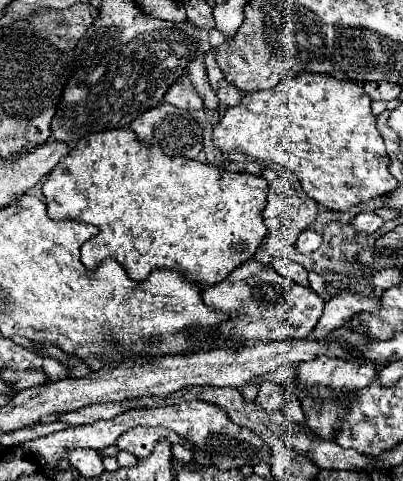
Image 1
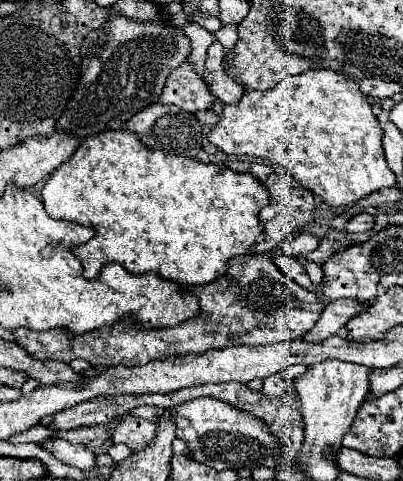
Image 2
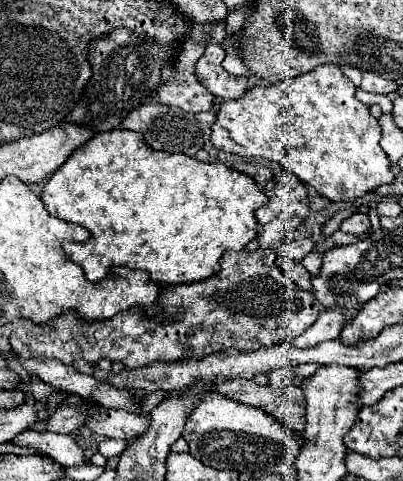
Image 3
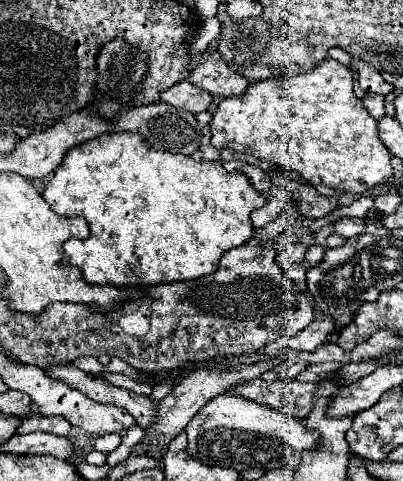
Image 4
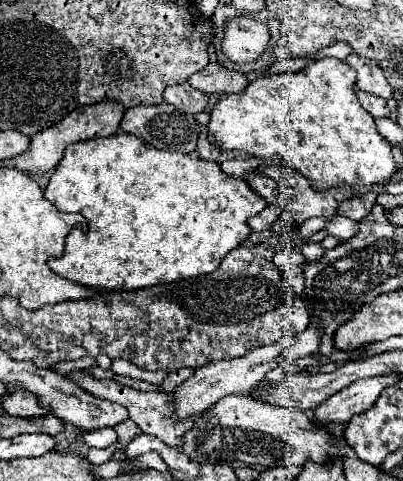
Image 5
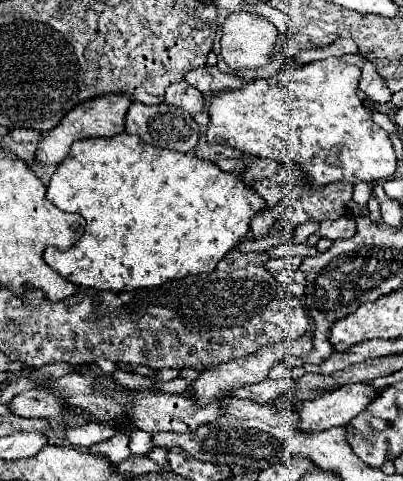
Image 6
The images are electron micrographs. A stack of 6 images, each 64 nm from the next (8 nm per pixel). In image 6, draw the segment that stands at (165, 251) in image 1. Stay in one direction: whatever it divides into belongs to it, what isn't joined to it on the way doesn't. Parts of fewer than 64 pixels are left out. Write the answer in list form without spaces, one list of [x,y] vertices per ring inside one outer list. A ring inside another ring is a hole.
[[[118,134],[114,138],[86,138],[86,140],[78,140],[72,144],[70,154],[58,164],[56,172],[50,178],[50,184],[46,188],[46,198],[58,206],[59,209],[66,212],[73,212],[84,216],[86,227],[84,234],[70,248],[70,250],[44,250],[44,262],[54,268],[62,278],[70,280],[76,286],[84,286],[84,288],[94,288],[94,290],[112,290],[112,292],[124,292],[124,290],[136,290],[136,288],[152,288],[152,286],[160,286],[168,280],[174,278],[184,278],[188,274],[200,274],[200,272],[208,272],[212,270],[218,260],[224,258],[224,254],[234,248],[240,240],[244,240],[248,228],[250,228],[250,220],[254,214],[258,214],[264,208],[264,200],[254,192],[248,190],[246,184],[240,180],[240,176],[232,174],[232,172],[224,172],[218,166],[214,166],[208,160],[200,160],[196,156],[188,156],[188,154],[176,154],[172,150],[160,150],[152,144],[142,142],[138,136],[130,136],[130,134]]]

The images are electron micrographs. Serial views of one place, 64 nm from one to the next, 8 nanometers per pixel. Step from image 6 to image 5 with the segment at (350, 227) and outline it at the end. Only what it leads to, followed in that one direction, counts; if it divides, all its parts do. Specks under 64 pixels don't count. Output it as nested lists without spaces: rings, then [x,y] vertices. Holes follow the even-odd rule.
[[[336,216],[334,220],[330,220],[326,226],[326,232],[338,240],[348,240],[358,232],[358,222],[352,218],[344,218],[344,216]]]

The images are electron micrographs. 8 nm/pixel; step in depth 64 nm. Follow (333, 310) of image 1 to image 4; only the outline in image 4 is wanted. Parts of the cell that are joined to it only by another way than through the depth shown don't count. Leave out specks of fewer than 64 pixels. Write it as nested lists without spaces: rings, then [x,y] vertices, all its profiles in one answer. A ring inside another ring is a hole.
[[[314,320],[312,324],[308,324],[302,332],[298,332],[292,338],[284,338],[284,344],[292,350],[304,350],[304,352],[312,352],[318,346],[322,346],[328,338],[328,334],[332,334],[332,320]]]

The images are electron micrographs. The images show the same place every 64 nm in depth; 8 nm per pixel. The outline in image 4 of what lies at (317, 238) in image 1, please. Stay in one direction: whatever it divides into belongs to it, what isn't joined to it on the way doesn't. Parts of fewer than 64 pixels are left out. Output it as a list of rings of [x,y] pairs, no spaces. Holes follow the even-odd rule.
[[[288,244],[284,250],[282,250],[282,254],[280,254],[280,258],[286,258],[286,260],[290,260],[290,262],[304,262],[304,252],[306,252],[306,244]]]

